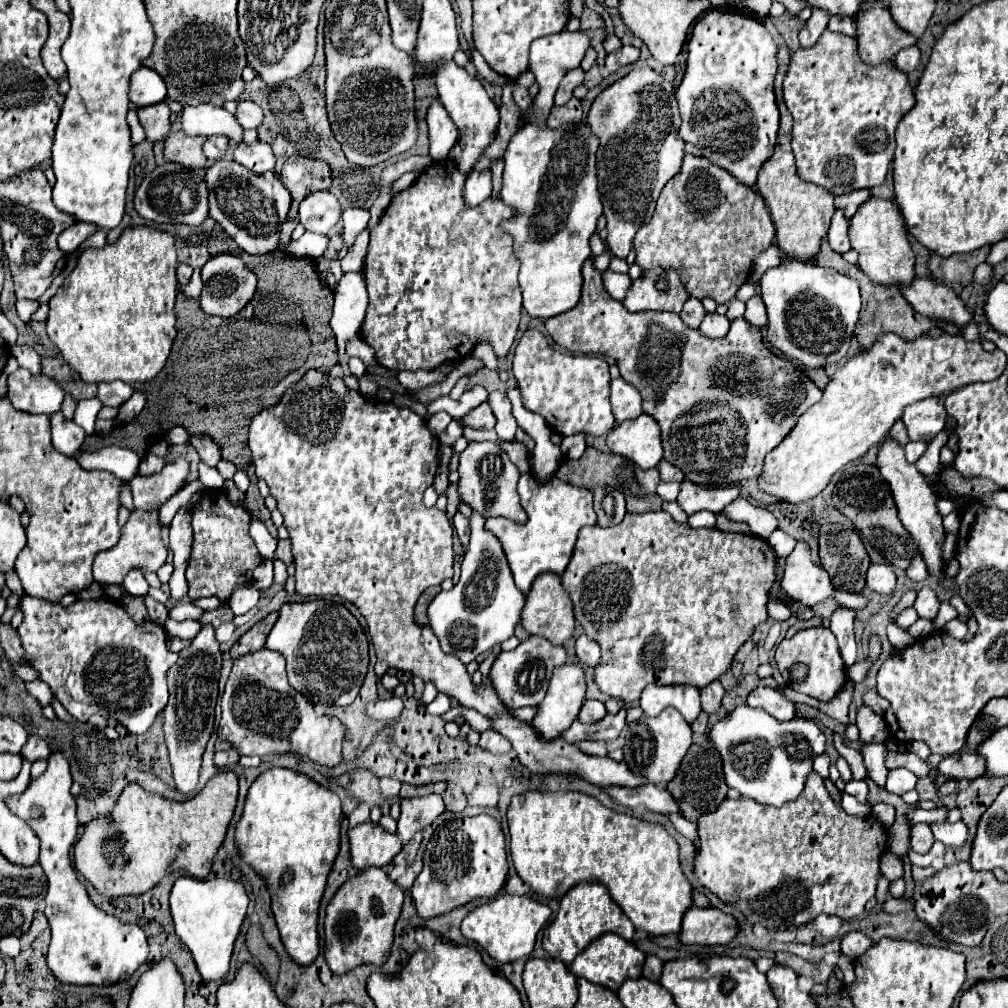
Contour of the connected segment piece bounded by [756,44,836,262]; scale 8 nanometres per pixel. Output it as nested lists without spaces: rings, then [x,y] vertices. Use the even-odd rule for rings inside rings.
[[[788,44],[780,46],[778,50],[778,74],[774,80],[774,92],[780,108],[780,130],[778,130],[778,142],[774,146],[774,154],[762,164],[762,170],[758,174],[758,190],[762,198],[766,200],[766,206],[770,208],[772,222],[776,226],[776,244],[784,254],[794,254],[796,260],[812,260],[816,258],[816,250],[820,250],[820,240],[826,238],[828,222],[834,214],[834,198],[824,190],[822,186],[816,186],[812,182],[806,182],[798,176],[794,166],[794,154],[792,154],[792,114],[788,112],[784,98],[782,98],[782,80],[790,66],[790,48]]]

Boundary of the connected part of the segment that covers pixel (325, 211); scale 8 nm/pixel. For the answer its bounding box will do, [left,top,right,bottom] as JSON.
[300,190,340,234]

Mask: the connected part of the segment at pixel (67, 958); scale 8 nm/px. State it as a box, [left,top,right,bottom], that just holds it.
[6,752,148,984]

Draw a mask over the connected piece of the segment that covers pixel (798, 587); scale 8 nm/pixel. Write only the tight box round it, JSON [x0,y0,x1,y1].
[782,542,868,608]

